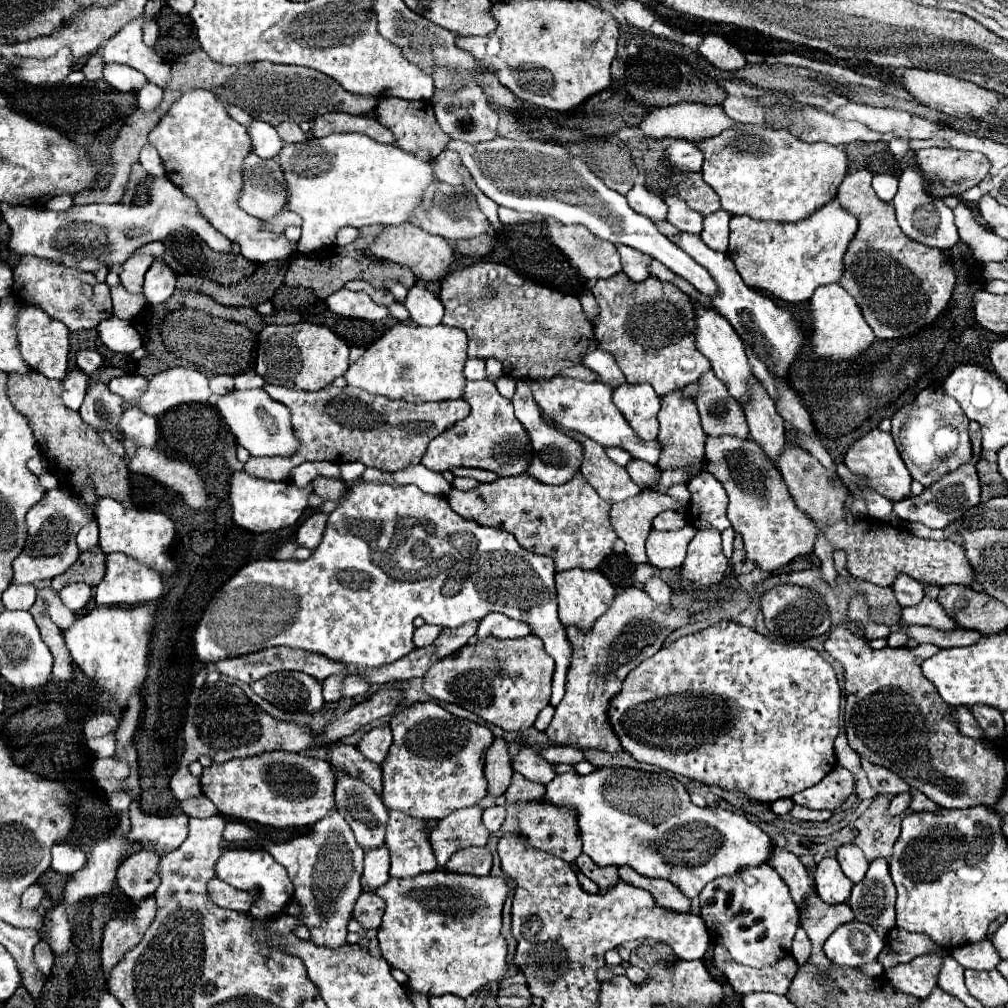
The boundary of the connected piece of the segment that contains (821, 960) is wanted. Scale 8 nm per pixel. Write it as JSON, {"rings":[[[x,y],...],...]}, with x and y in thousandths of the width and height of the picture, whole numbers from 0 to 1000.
{"rings":[[[812,888],[804,890],[804,896],[794,910],[794,918],[800,922],[800,926],[806,934],[806,945],[802,949],[802,955],[812,961],[812,965],[810,965],[812,975],[825,975],[821,969],[821,961],[827,959],[827,955],[817,949],[817,943],[815,943],[817,934],[825,928],[825,924],[829,920],[833,920],[835,916],[841,916],[845,912],[847,912],[847,906],[841,900],[841,896],[819,898]]]}

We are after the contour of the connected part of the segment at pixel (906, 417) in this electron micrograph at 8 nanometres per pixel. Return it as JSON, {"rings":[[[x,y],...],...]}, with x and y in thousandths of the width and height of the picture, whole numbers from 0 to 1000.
{"rings":[[[935,382],[917,386],[907,400],[895,404],[885,414],[885,434],[905,475],[913,477],[917,483],[923,483],[938,469],[962,457],[964,443],[960,434],[960,420],[962,416],[954,410],[954,404],[937,390]]]}

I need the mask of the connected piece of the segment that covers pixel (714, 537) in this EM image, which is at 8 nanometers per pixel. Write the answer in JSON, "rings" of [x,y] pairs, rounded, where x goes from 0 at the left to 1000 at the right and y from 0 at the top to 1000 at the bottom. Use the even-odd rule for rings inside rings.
{"rings":[[[696,525],[690,527],[688,535],[683,541],[681,557],[675,564],[677,574],[683,572],[692,582],[704,582],[712,578],[712,570],[718,570],[722,555],[716,549],[714,527]]]}

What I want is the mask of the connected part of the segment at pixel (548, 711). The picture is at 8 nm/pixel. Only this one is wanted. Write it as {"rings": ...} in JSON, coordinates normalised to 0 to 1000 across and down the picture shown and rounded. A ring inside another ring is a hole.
{"rings":[[[548,699],[540,701],[540,703],[536,705],[536,709],[534,709],[534,713],[532,713],[530,721],[532,721],[534,725],[540,725],[540,723],[546,719],[546,715],[548,715],[548,709],[550,709],[550,701],[548,701]]]}

